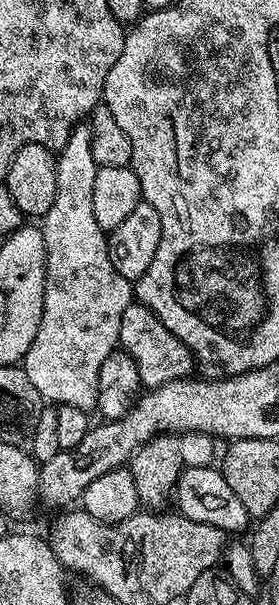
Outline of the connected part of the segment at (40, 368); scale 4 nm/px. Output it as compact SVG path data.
M77 127L72 130L70 139L60 148L56 157L58 191L54 195L50 211L42 218L46 243L42 319L38 323L38 335L34 335L34 343L30 343L30 351L26 351L22 362L30 383L38 387L45 402L89 411L96 409L98 371L102 371L106 355L110 355L117 348L120 339L122 311L126 311L126 307L134 301L133 282L127 281L122 275L118 275L118 271L114 271L114 263L110 263L108 254L108 233L98 227L98 219L94 219L94 175L98 166L90 151L91 142L91 128Z

